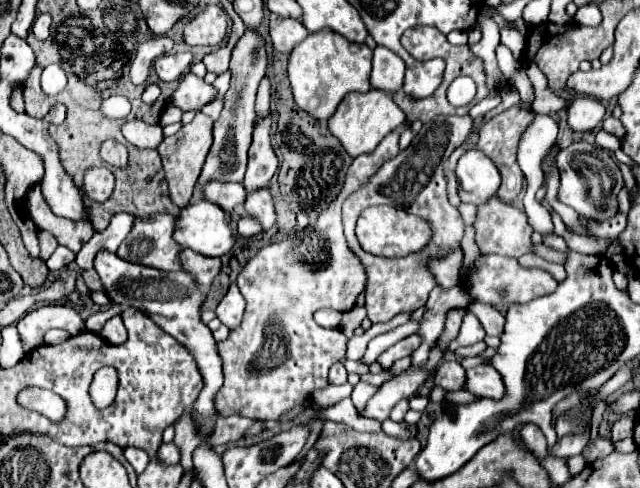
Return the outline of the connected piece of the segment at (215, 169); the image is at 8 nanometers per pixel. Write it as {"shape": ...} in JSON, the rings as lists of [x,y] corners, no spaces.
{"shape":[[[246,29],[246,33],[240,37],[240,41],[232,49],[230,59],[230,73],[232,83],[224,97],[224,109],[214,123],[214,143],[210,147],[210,153],[206,157],[206,163],[202,167],[202,175],[198,179],[198,191],[196,199],[202,199],[202,189],[210,181],[244,181],[246,163],[248,163],[248,147],[252,143],[252,125],[256,119],[254,101],[256,101],[256,89],[260,79],[266,73],[268,65],[268,53],[266,53],[266,41],[258,31]]]}

